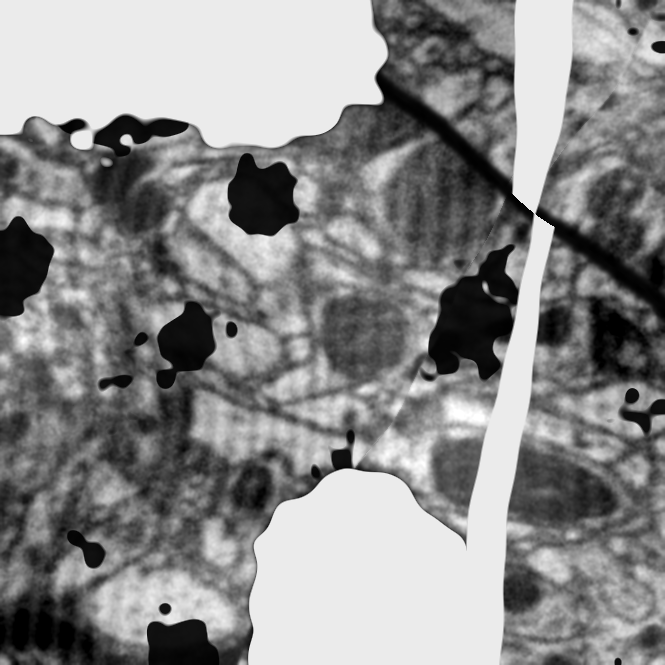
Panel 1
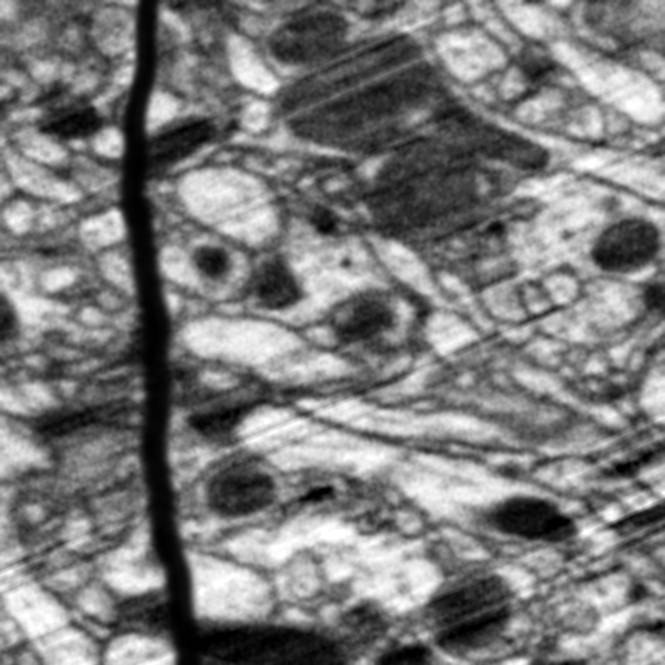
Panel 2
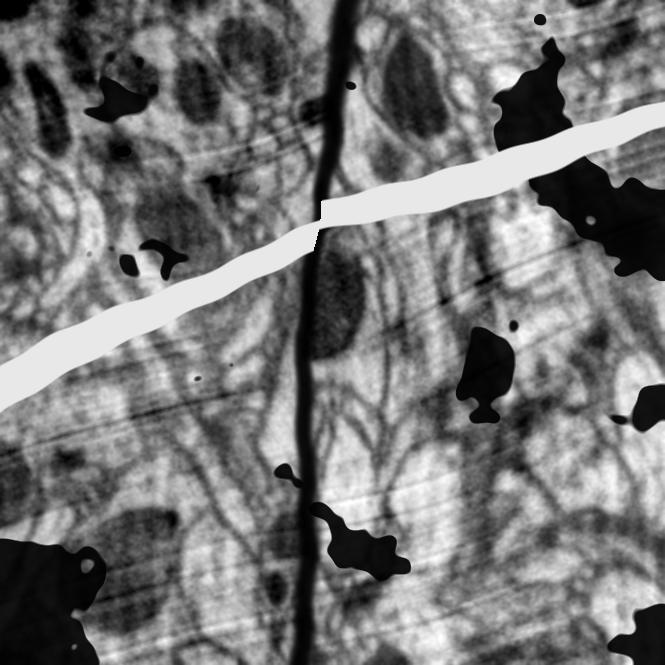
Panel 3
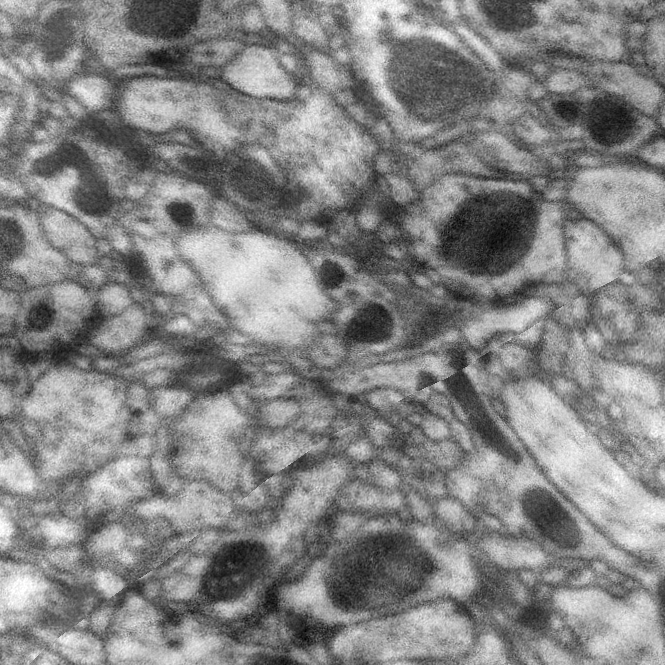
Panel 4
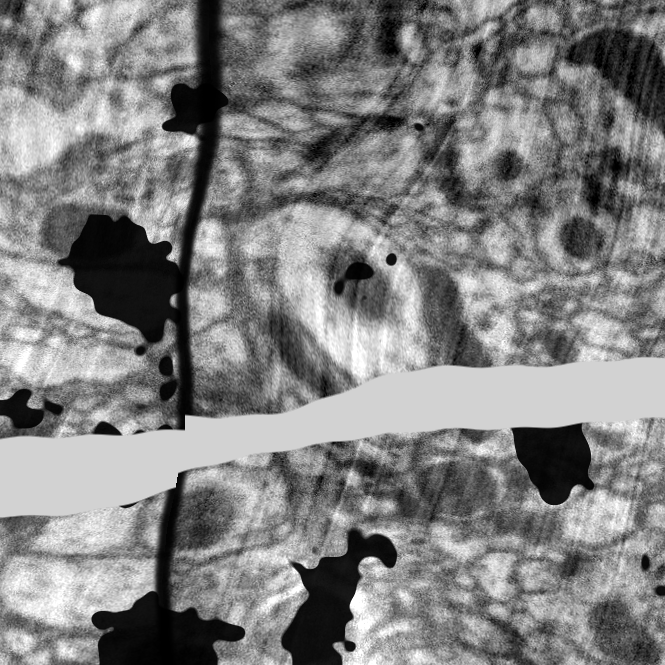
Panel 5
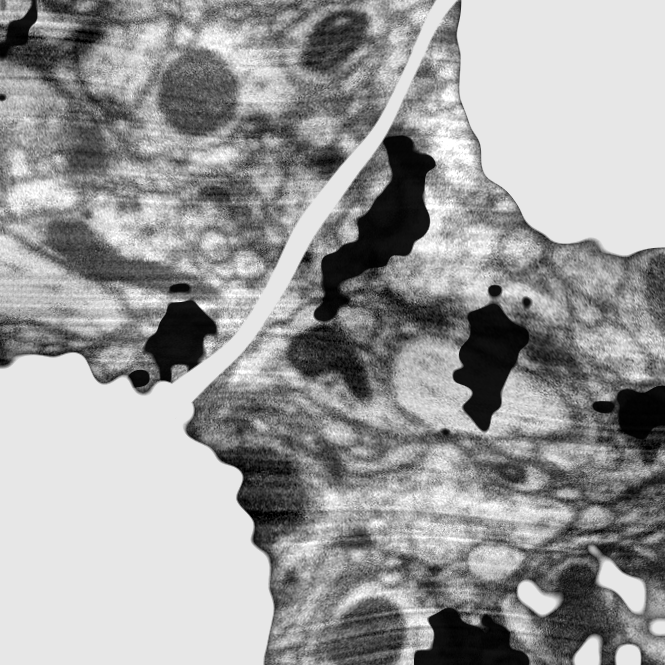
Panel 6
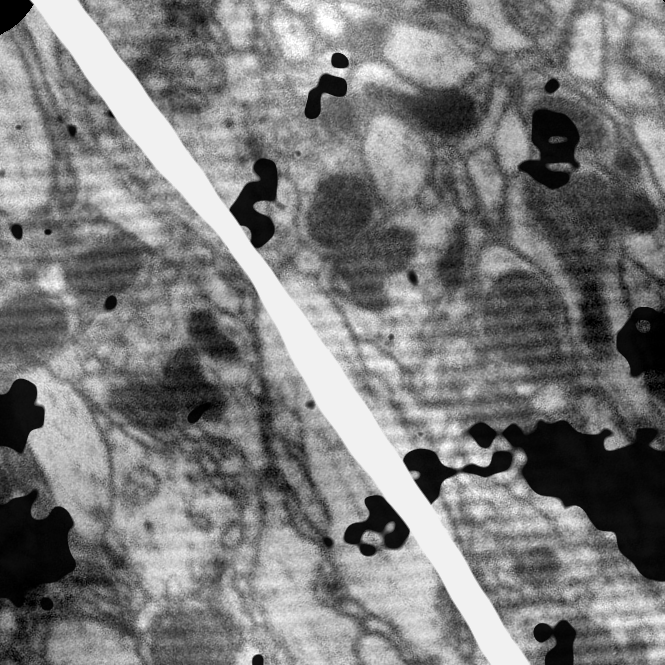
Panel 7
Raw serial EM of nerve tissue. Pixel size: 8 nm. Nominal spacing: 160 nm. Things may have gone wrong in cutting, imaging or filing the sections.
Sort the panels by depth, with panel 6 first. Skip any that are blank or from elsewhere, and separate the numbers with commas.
6, 4, 5, 3, 1, 2, 7

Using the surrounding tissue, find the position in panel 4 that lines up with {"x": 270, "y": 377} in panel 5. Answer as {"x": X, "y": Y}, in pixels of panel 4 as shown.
{"x": 399, "y": 295}

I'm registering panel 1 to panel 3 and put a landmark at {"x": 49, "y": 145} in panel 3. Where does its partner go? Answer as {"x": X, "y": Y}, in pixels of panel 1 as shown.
{"x": 583, "y": 105}

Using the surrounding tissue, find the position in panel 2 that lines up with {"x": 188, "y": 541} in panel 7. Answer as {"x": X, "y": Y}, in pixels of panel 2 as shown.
{"x": 388, "y": 550}

